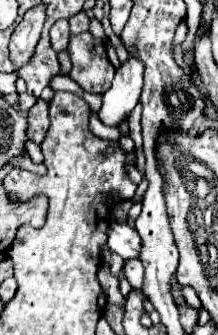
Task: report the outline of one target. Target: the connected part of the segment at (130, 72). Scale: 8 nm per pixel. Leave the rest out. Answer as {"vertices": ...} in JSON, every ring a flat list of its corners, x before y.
{"vertices":[[136,56,124,62,112,80,112,86,102,94,102,106,98,118,106,126,118,126,128,118,140,100,144,80,144,66]]}

